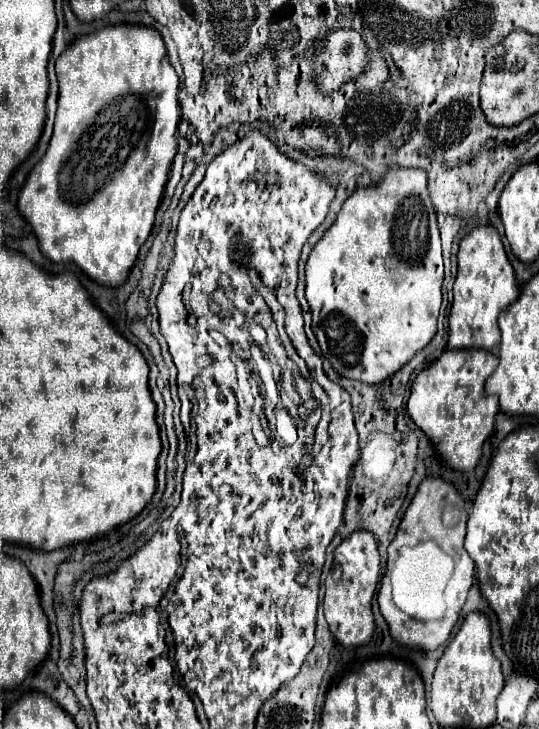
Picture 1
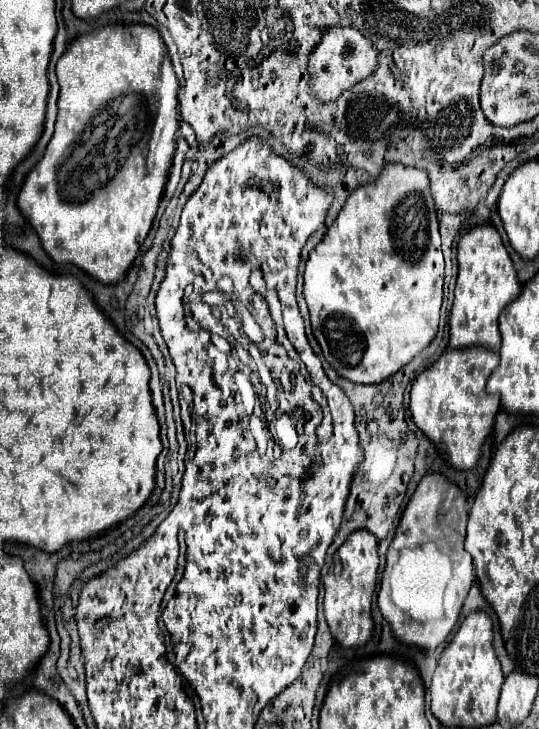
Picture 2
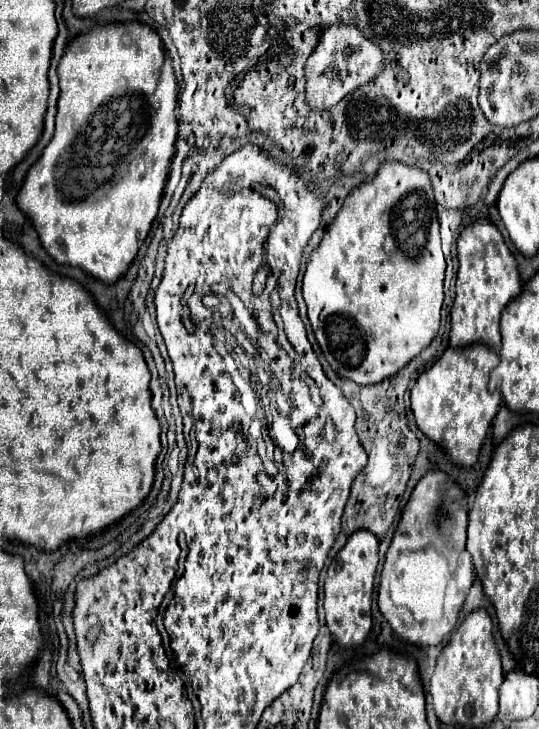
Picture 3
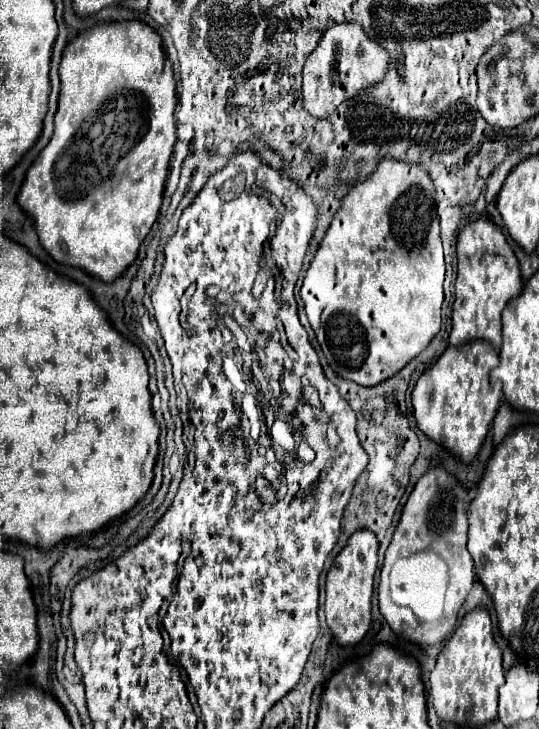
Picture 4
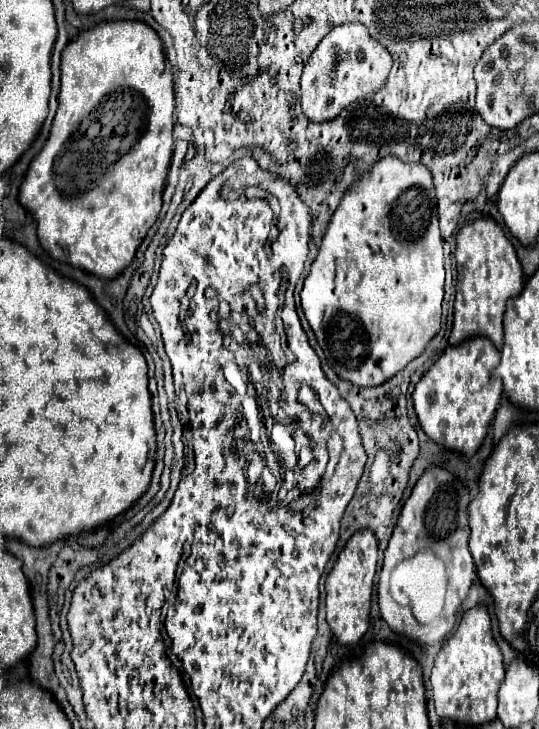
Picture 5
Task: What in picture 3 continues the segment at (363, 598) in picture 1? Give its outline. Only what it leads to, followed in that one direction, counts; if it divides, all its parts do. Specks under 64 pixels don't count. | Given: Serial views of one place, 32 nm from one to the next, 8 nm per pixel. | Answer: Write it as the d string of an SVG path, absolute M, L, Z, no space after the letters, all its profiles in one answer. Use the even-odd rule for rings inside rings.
M354 532L346 546L336 554L324 580L324 612L326 624L340 646L358 646L372 628L370 604L374 592L374 576L378 568L378 538L372 532Z

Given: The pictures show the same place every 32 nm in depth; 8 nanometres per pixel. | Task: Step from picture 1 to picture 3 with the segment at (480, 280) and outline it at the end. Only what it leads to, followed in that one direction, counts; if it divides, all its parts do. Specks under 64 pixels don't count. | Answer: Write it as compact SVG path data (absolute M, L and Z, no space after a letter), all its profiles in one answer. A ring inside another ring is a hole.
M478 220L466 226L458 238L458 280L456 298L452 304L450 346L466 346L474 342L488 344L494 352L500 350L500 312L522 292L516 260L506 246L500 230L490 220Z

